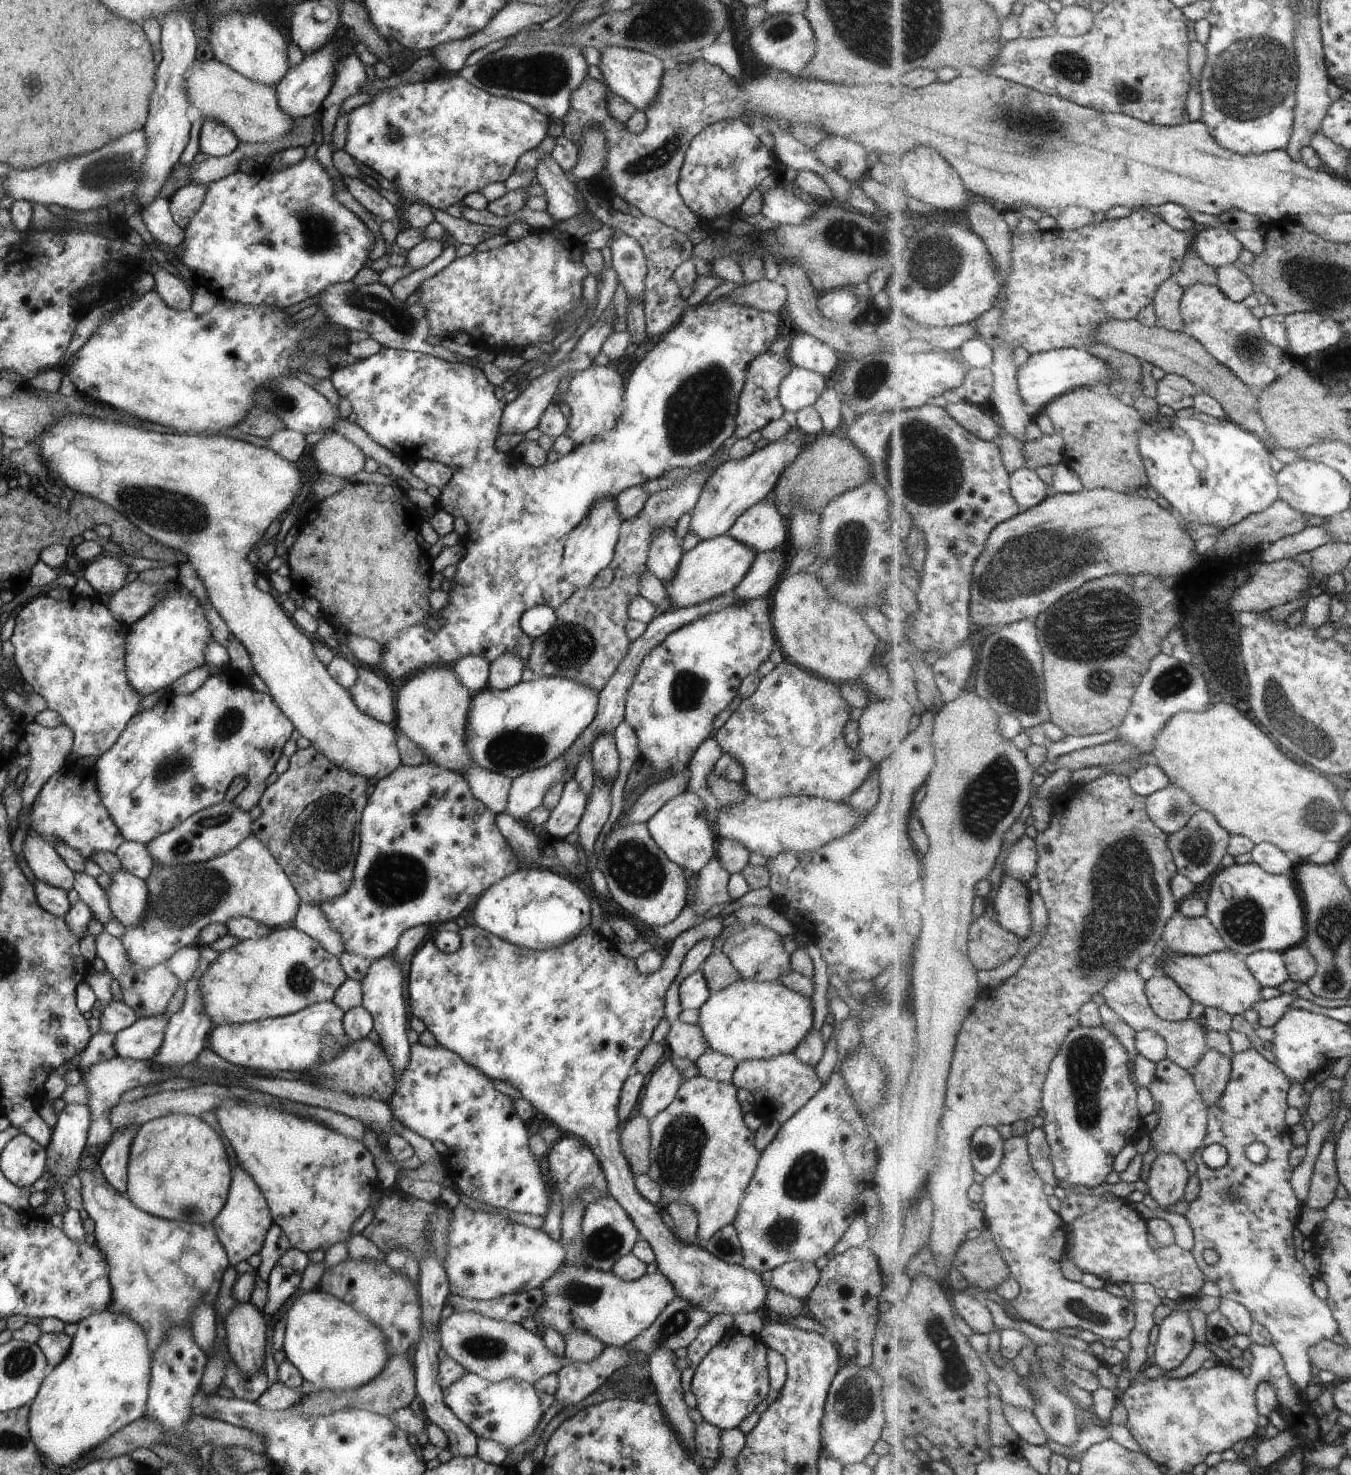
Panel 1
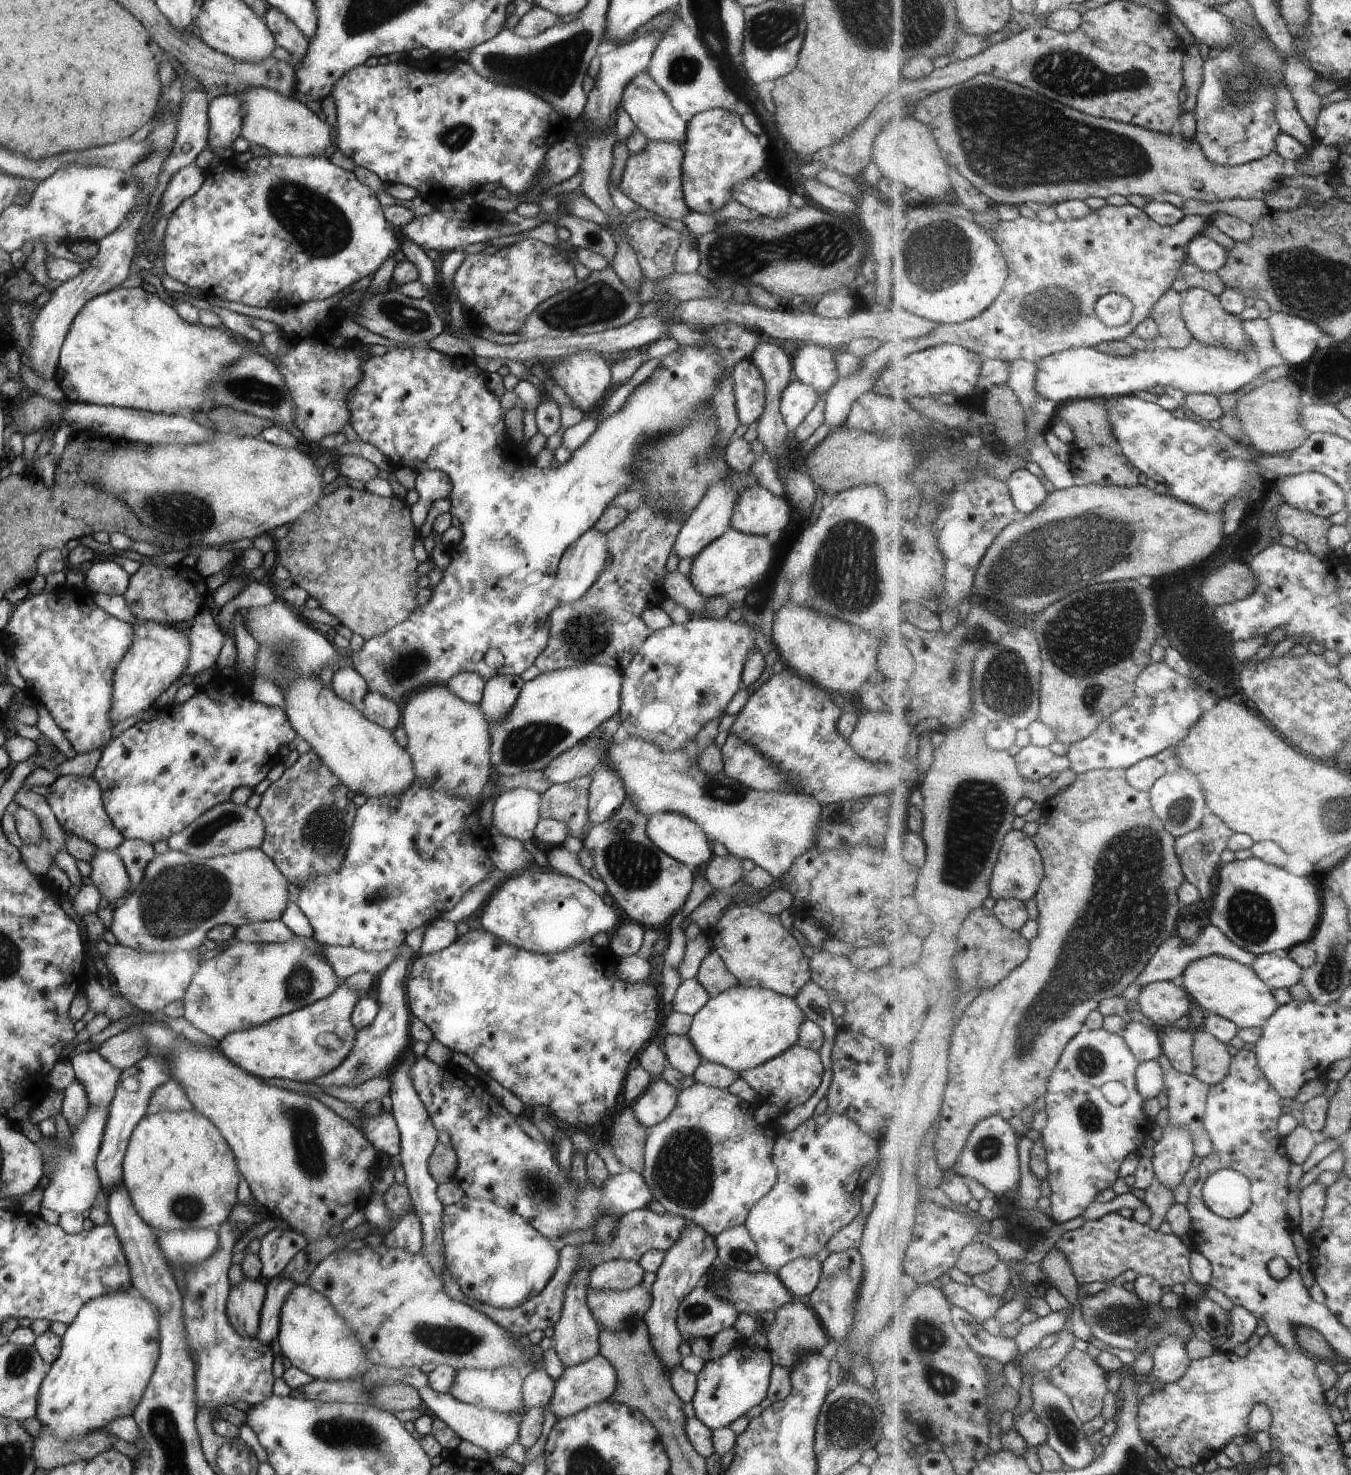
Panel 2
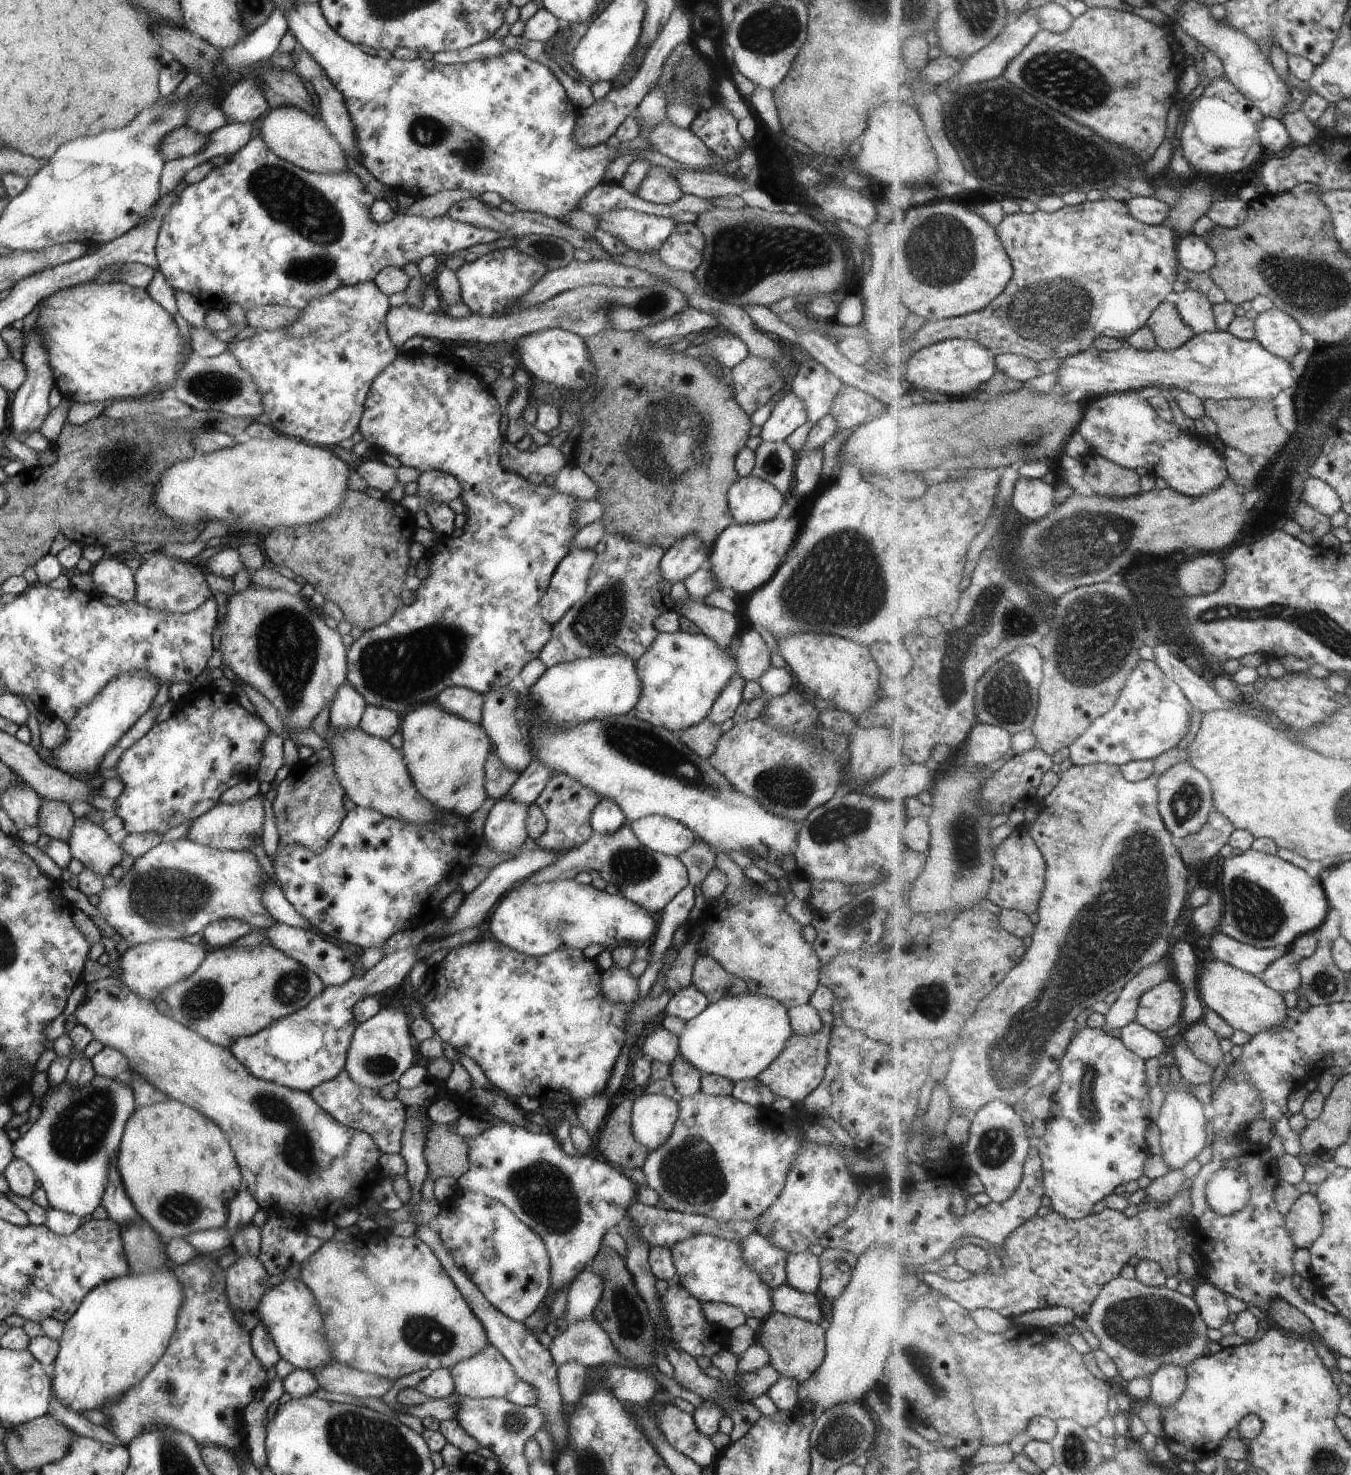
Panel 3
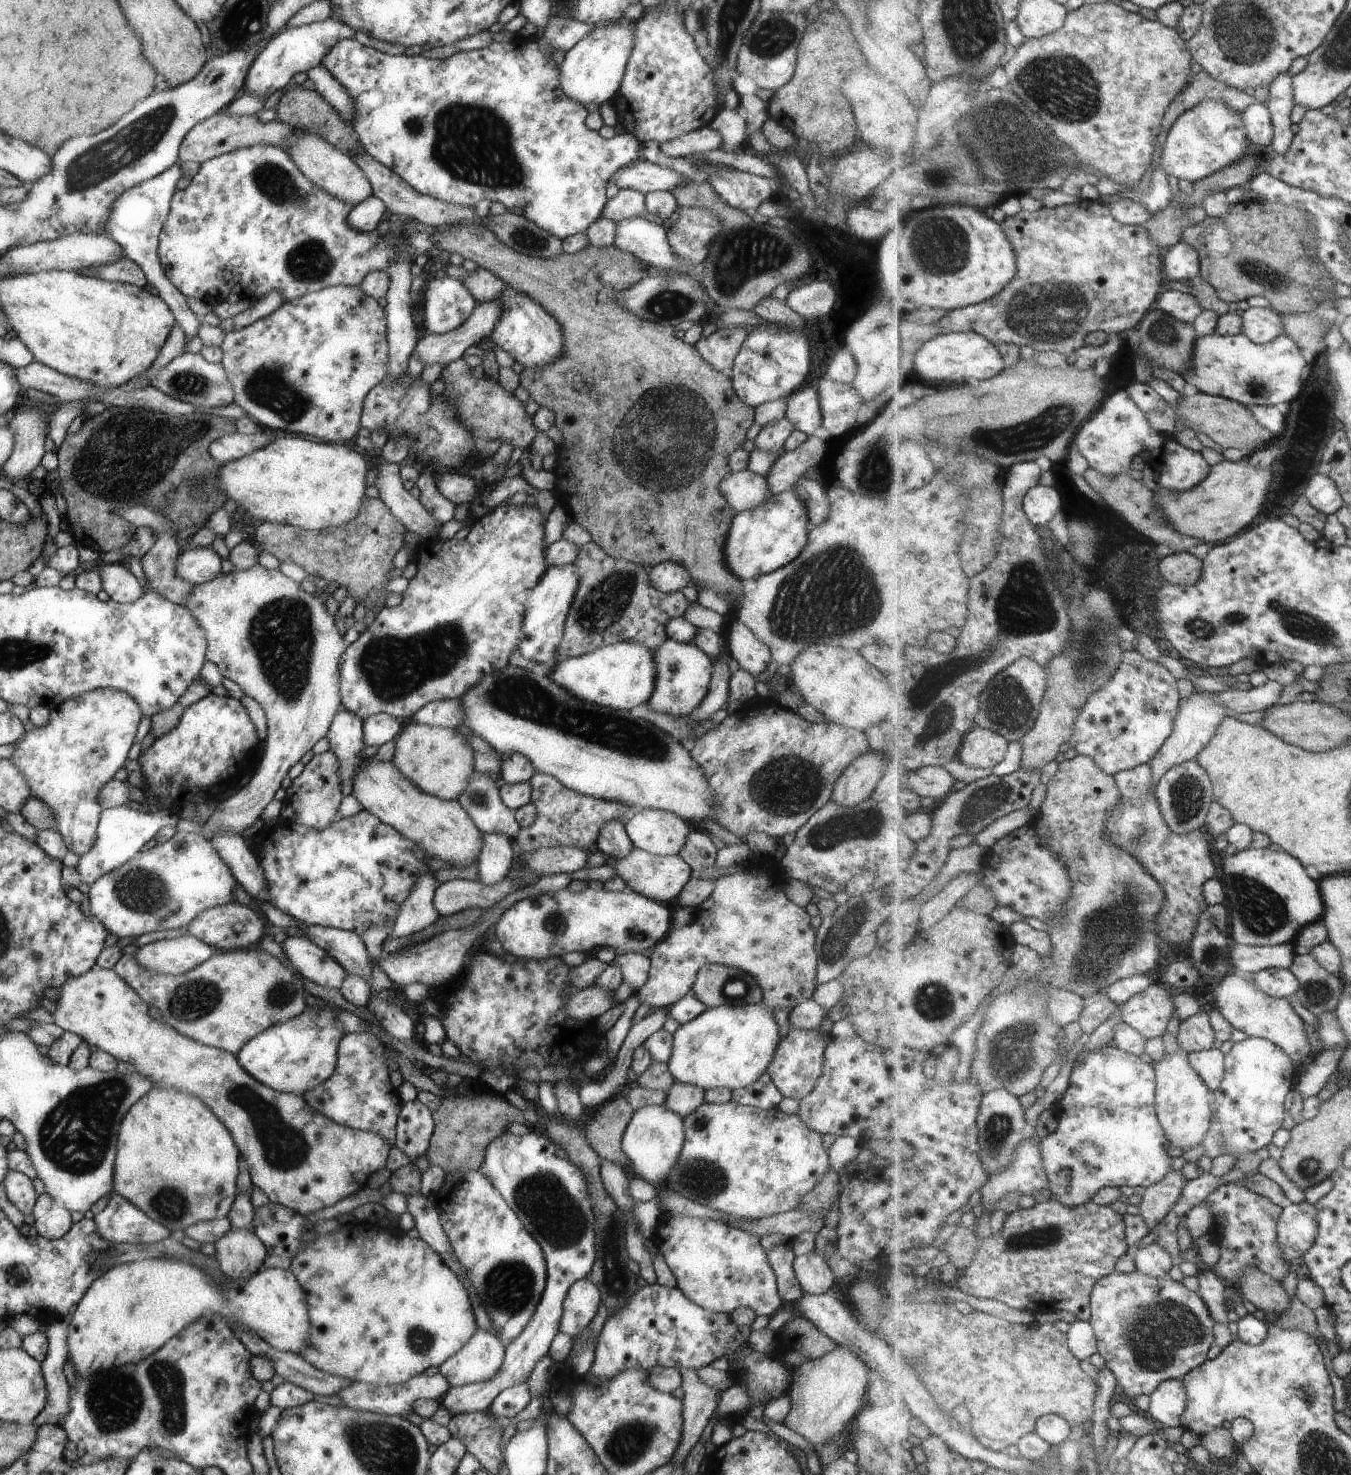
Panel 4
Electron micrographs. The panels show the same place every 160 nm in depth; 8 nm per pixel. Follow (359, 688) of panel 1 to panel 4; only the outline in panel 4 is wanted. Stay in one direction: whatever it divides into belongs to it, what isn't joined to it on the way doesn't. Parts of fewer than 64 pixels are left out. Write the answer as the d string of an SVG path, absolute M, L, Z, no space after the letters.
M375 713L362 720L364 746L380 747L395 738L401 730L401 720L387 713Z

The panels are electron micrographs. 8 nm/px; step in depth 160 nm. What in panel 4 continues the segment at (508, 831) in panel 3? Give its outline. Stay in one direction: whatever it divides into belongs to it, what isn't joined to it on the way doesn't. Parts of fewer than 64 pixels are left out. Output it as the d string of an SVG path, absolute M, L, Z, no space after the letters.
M482 833L478 854L478 880L484 885L500 881L513 862L512 838L501 833Z

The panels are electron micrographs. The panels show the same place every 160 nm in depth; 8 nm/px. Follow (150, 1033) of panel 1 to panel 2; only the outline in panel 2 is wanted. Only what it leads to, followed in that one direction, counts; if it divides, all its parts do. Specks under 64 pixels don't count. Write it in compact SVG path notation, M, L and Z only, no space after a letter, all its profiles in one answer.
M131 1030L131 1032L119 1032L107 1038L95 1051L105 1062L123 1071L144 1058L147 1048L141 1034L135 1034L135 1030Z

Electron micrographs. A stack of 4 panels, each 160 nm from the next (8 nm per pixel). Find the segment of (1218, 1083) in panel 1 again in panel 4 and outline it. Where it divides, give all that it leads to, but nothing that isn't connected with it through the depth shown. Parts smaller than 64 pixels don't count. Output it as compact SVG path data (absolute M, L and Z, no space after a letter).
M1198 1012L1180 1024L1177 1044L1187 1054L1210 1051L1215 1040L1214 1027L1211 1026L1210 1016L1205 1012Z

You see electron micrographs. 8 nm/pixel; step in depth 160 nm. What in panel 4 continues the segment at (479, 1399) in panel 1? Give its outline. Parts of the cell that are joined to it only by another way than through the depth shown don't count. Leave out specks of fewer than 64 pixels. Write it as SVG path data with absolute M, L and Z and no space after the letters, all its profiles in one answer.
M478 1328L455 1354L438 1366L438 1372L451 1387L485 1382L501 1366L504 1347L495 1335Z

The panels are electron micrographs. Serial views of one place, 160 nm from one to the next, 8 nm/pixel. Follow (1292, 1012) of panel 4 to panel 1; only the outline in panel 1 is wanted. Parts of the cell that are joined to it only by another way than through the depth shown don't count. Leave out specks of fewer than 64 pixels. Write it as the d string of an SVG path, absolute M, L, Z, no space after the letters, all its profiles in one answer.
M1229 949L1208 955L1182 955L1173 951L1167 958L1153 956L1152 962L1158 974L1167 974L1194 1000L1204 1007L1223 1009L1229 1014L1245 1014L1247 1009L1259 1002L1263 996L1262 984L1250 971L1250 967L1238 953Z

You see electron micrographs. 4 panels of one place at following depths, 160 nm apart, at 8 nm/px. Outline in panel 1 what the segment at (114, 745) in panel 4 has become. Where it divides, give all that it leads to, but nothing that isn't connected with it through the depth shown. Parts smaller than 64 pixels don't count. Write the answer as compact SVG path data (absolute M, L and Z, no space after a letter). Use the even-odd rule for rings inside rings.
M176 580L169 581L164 588L166 593L138 621L127 626L124 667L128 685L139 696L169 686L179 676L204 664L204 650L211 638L209 624L203 615L203 603ZM120 868L111 873L109 888L104 890L109 910L124 926L139 926L147 908L147 887L144 880Z

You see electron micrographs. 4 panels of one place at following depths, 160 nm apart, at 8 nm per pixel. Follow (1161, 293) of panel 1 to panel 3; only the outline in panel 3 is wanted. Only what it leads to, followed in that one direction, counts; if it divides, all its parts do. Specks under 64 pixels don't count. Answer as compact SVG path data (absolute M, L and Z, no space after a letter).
M1167 300L1151 315L1147 326L1153 330L1157 347L1166 351L1182 347L1196 335L1181 318L1177 307Z

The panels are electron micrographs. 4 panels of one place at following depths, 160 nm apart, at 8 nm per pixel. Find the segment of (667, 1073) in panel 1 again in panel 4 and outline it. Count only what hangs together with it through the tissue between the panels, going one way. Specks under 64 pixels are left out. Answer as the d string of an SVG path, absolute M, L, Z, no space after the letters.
M663 1103L642 1105L631 1115L622 1134L621 1148L629 1165L639 1178L654 1184L654 1188L665 1186L669 1169L677 1164L678 1154L684 1139L682 1118L671 1112Z

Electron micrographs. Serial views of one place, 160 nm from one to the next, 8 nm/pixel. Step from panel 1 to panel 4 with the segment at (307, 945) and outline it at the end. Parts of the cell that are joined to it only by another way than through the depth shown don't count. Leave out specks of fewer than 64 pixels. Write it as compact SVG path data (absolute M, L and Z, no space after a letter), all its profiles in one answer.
M257 946L217 951L206 961L200 962L191 970L177 976L152 973L138 965L133 955L121 955L111 970L132 990L135 990L148 1006L155 1006L162 1014L161 1020L179 1034L231 1054L238 1051L250 1038L263 1032L267 1027L285 1022L288 1018L299 1014L307 1006L305 998L309 995L303 989L300 975L294 974L275 956Z

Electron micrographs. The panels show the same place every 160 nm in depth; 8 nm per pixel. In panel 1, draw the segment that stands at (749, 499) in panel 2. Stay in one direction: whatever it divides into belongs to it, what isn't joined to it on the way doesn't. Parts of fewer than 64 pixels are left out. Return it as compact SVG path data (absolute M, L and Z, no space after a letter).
M763 500L751 505L744 510L735 522L724 532L729 538L734 538L737 542L752 548L755 554L770 551L777 548L785 539L785 527L787 526L783 516L771 502L763 502Z

